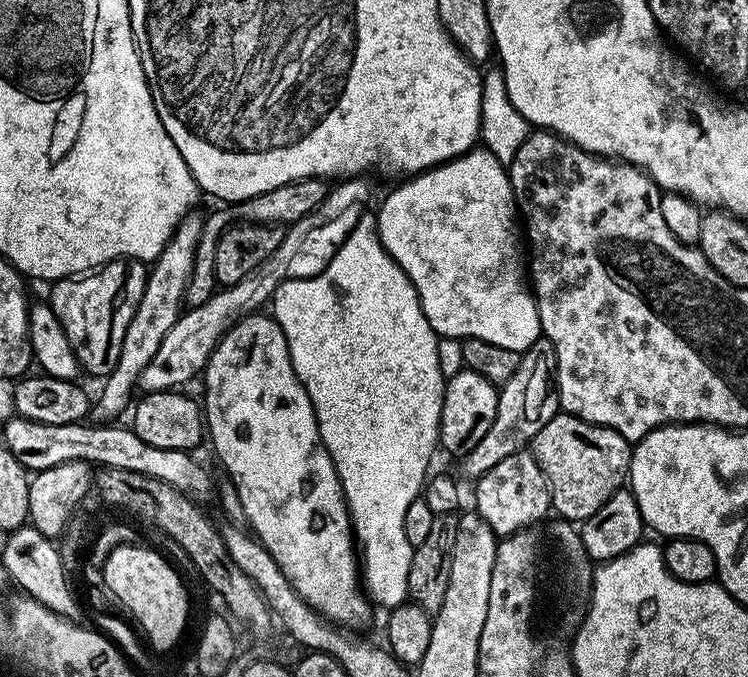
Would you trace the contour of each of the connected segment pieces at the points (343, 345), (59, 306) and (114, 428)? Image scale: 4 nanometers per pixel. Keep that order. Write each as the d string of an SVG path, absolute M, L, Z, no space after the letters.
M372 214L361 216L352 232L342 242L340 249L334 254L333 260L316 277L306 277L304 280L287 278L281 282L272 295L270 312L278 322L278 326L286 334L288 353L292 359L296 376L302 382L302 386L314 406L314 414L316 415L322 442L326 446L330 458L336 463L336 469L342 482L342 490L345 498L348 499L348 513L352 516L354 540L358 545L359 555L362 557L363 587L373 601L376 599L384 607L384 610L391 610L394 606L405 603L407 579L414 549L410 542L407 541L402 519L395 518L395 520L392 520L392 492L419 493L425 487L426 477L429 475L428 463L431 462L432 455L438 452L440 415L442 414L444 386L446 383L446 377L444 377L442 370L438 366L440 340L422 310L420 299L410 282L410 278L401 270L398 262L394 262L392 255L382 246L380 235L376 229L376 217Z
M119 259L109 260L87 274L70 276L51 285L52 309L58 314L58 322L62 322L62 330L85 373L107 378L116 368L122 354L122 338L126 338L126 326L130 326L130 318L134 318L134 310L147 281L145 261Z
M11 419L4 424L2 441L9 448L10 454L33 473L71 460L86 460L92 466L134 470L138 474L158 478L193 498L201 498L200 496L206 495L211 488L213 491L214 480L212 484L211 474L192 457L191 451L162 450L158 446L150 446L150 442L142 442L142 438L138 438L138 434L133 432L131 427L119 428L119 423L116 422L81 422L50 426L46 422Z

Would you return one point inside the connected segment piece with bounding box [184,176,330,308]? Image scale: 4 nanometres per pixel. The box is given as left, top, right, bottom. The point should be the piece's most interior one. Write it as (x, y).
(285, 205)

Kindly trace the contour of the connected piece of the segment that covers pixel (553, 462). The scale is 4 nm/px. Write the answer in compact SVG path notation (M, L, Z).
M557 414L538 430L531 442L532 457L548 480L552 508L568 522L582 522L602 507L602 502L625 487L632 448L622 434L577 416Z

